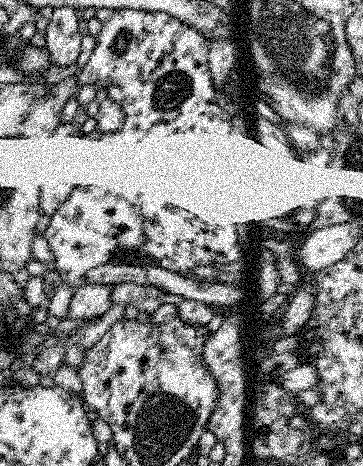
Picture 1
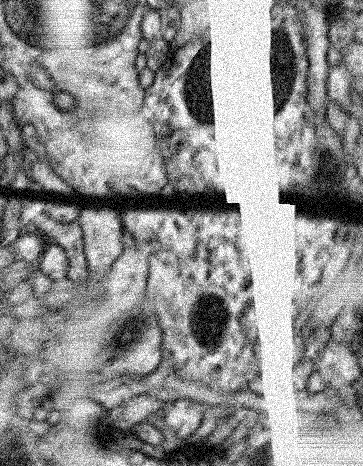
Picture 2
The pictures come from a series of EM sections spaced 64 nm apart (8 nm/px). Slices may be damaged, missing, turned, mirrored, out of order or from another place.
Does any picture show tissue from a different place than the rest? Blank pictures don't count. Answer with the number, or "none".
none

